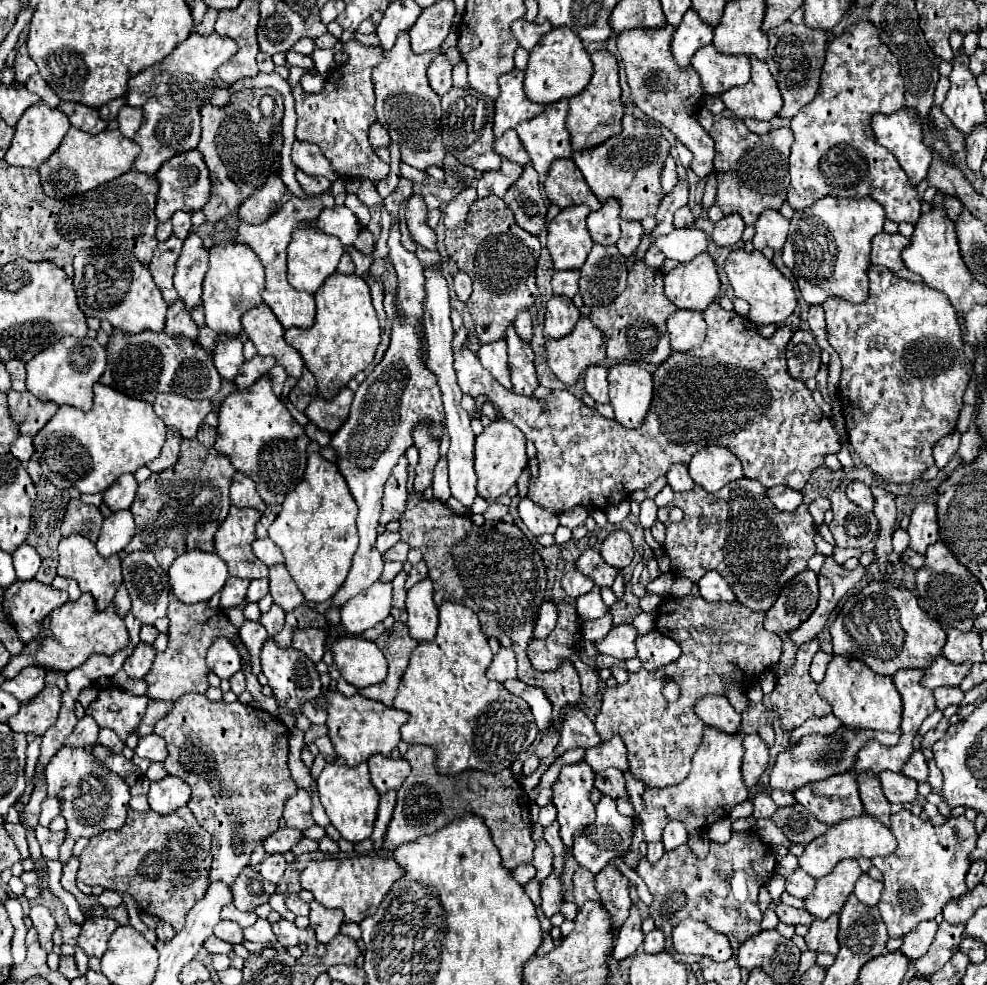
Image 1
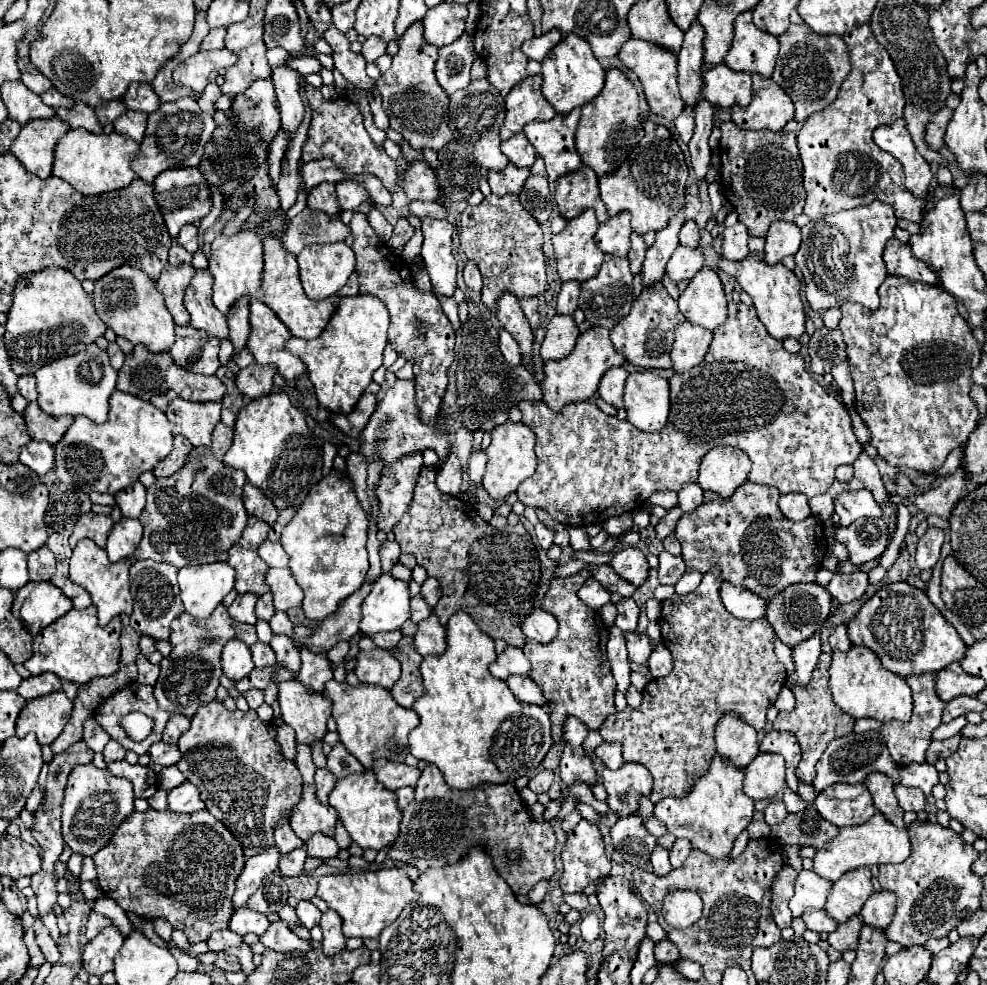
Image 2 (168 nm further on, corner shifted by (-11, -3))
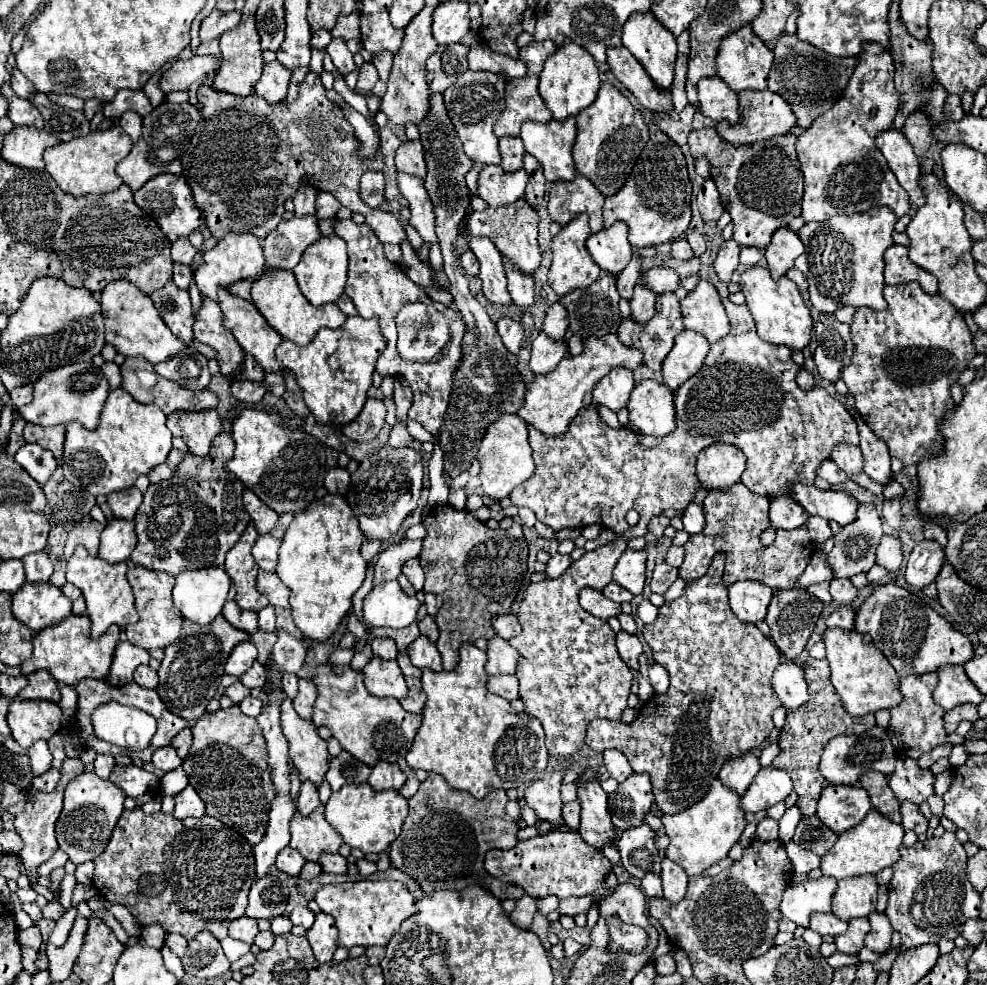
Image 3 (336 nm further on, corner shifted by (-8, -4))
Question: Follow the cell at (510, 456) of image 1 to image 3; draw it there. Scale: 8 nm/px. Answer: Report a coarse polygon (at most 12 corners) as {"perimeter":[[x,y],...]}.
{"perimeter":[[525,421],[489,425],[477,455],[495,501],[527,481],[535,463]]}

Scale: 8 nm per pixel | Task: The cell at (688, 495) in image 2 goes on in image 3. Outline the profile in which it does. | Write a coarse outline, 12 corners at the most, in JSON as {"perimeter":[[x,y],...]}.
{"perimeter":[[691,501],[681,515],[689,535],[701,533],[705,519],[699,503]]}

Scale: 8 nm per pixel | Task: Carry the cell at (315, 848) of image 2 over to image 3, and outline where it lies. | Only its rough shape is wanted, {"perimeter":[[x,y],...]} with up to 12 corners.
{"perimeter":[[321,853],[323,871],[345,873],[347,859],[339,853]]}

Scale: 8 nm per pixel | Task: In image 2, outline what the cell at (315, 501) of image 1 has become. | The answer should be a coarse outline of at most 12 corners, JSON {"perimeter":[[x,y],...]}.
{"perimeter":[[332,470],[282,530],[308,620],[368,570],[368,520]]}

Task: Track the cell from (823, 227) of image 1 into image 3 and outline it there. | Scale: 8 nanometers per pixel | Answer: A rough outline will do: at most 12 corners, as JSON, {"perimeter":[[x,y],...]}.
{"perimeter":[[889,207],[805,223],[811,305],[885,309]]}

